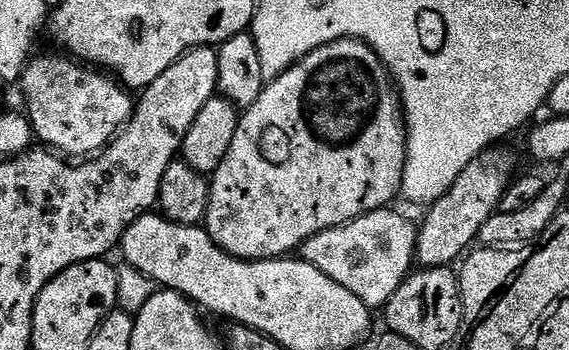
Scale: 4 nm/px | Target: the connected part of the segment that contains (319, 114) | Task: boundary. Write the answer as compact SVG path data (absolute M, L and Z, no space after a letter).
M335 40L305 56L294 67L280 75L276 80L269 80L264 85L264 92L254 102L254 106L243 109L240 128L234 134L234 142L230 142L227 158L211 173L208 189L210 202L206 217L206 231L210 238L222 250L240 260L275 260L287 257L303 246L307 240L314 238L319 232L349 224L354 218L365 216L379 208L387 208L395 196L401 195L400 183L404 177L404 163L408 157L408 141L404 126L404 114L396 86L388 69L378 58L378 54L369 44L360 40Z

